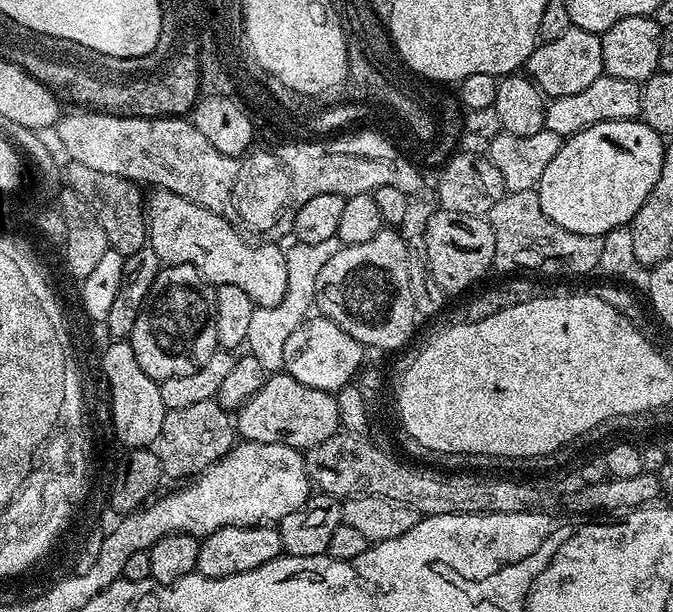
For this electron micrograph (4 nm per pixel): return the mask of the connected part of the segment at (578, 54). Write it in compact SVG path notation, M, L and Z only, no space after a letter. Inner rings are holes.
M565 27L555 40L544 40L537 43L530 54L526 65L529 80L539 86L545 97L555 98L566 94L579 94L590 86L599 76L605 75L602 66L602 42L595 32L587 32L581 28Z

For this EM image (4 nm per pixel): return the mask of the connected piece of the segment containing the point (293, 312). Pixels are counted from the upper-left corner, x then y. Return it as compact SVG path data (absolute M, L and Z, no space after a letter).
M332 237L323 242L293 243L292 248L285 251L287 258L287 290L282 302L274 307L257 307L250 316L249 329L245 340L245 347L249 355L258 358L262 363L265 373L274 374L283 369L286 339L303 323L309 315L311 304L317 299L317 280L322 266L334 256L340 247L339 239Z

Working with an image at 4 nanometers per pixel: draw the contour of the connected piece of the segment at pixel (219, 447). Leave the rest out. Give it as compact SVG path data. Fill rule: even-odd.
M213 398L197 402L194 406L182 406L182 410L167 409L154 450L158 454L158 462L162 462L165 477L191 477L193 474L204 473L211 464L217 464L237 443L238 433L233 413Z

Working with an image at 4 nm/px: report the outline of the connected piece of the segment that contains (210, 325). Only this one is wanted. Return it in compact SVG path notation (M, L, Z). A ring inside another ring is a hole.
M169 264L161 267L160 273L148 291L148 299L138 314L138 322L134 322L134 330L130 337L134 350L134 358L138 358L138 366L150 374L154 381L166 378L178 378L182 374L194 374L218 350L216 342L216 288L194 266L189 264Z

